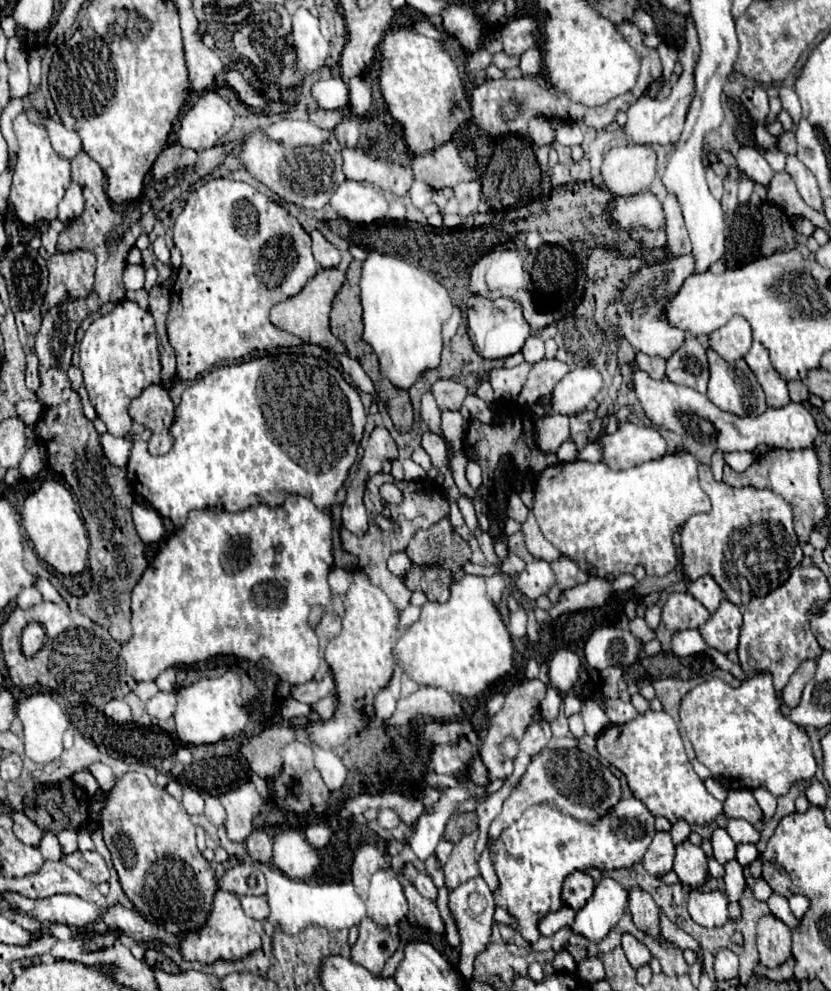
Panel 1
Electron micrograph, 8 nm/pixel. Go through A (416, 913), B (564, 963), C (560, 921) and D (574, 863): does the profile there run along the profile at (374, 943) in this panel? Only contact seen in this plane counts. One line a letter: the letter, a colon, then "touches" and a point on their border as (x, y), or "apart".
A: apart
B: apart
C: apart
D: apart

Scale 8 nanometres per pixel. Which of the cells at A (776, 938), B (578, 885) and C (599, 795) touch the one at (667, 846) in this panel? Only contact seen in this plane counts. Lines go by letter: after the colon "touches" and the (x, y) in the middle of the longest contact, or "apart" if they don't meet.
A: apart
B: apart
C: apart

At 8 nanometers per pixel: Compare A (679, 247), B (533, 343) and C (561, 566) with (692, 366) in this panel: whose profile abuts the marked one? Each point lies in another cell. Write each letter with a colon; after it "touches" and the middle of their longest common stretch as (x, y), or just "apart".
A: apart
B: apart
C: apart

